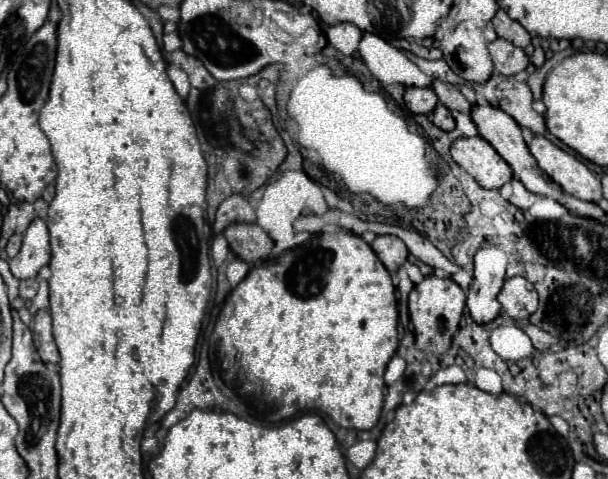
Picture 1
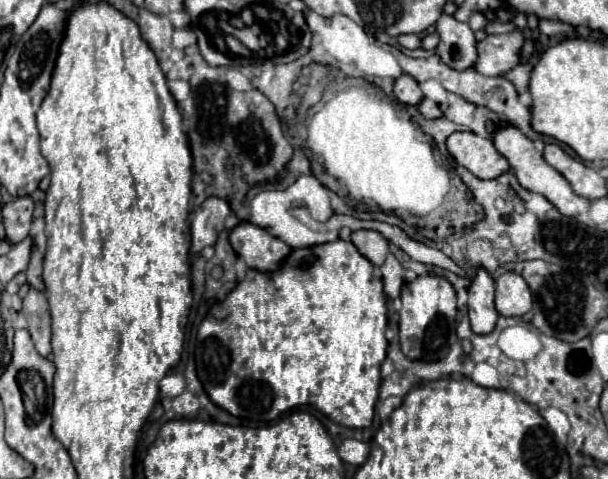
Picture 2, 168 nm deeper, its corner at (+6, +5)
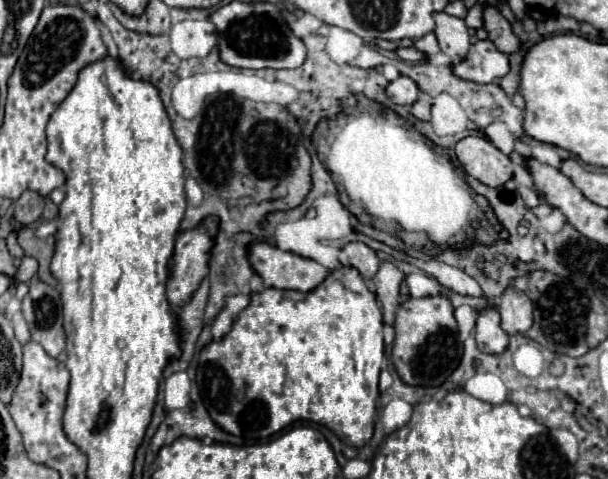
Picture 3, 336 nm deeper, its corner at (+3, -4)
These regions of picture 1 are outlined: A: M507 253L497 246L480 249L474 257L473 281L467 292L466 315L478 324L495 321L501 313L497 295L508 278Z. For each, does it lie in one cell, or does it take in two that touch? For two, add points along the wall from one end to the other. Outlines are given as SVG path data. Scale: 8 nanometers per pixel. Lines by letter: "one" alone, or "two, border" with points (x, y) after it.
A: one

